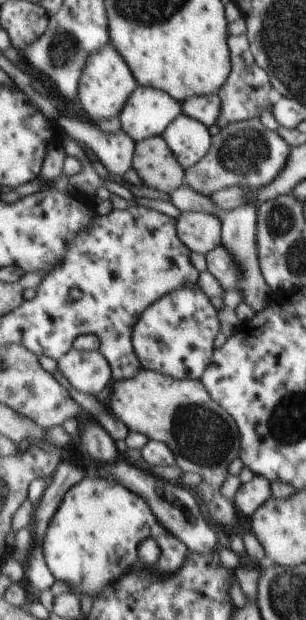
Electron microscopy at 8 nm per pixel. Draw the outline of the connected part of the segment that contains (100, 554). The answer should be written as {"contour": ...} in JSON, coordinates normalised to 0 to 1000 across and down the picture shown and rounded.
{"contour":[[[281,768],[206,800],[141,865],[134,884],[144,903],[180,935],[212,939],[232,948],[229,955],[248,956],[258,965],[268,956],[310,965],[343,945],[415,924],[458,905],[451,881],[477,868],[500,868],[526,887],[516,905],[503,913],[490,913],[490,919],[513,927],[565,927],[611,898],[618,885],[608,877],[542,855],[458,798],[359,773]]]}

